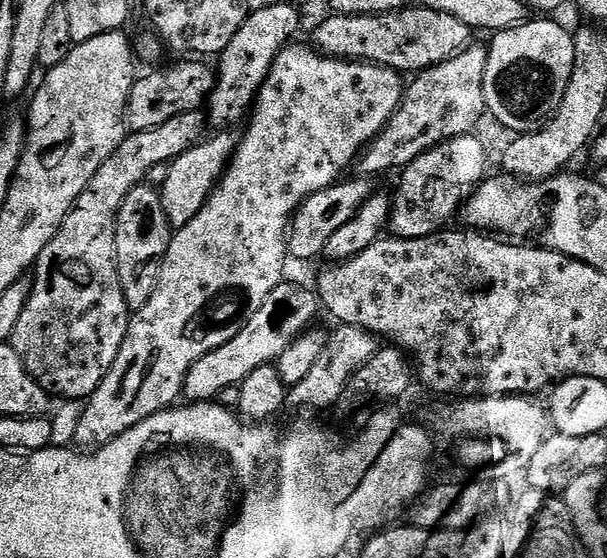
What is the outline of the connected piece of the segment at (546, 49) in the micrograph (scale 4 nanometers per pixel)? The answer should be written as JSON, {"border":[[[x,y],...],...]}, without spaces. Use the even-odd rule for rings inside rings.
{"border":[[[533,18],[509,28],[503,32],[493,33],[488,44],[488,66],[484,66],[484,102],[489,119],[494,119],[510,134],[535,132],[553,116],[560,106],[560,98],[568,90],[568,82],[572,78],[572,62],[574,61],[574,37],[571,29],[557,24],[554,18]]]}

